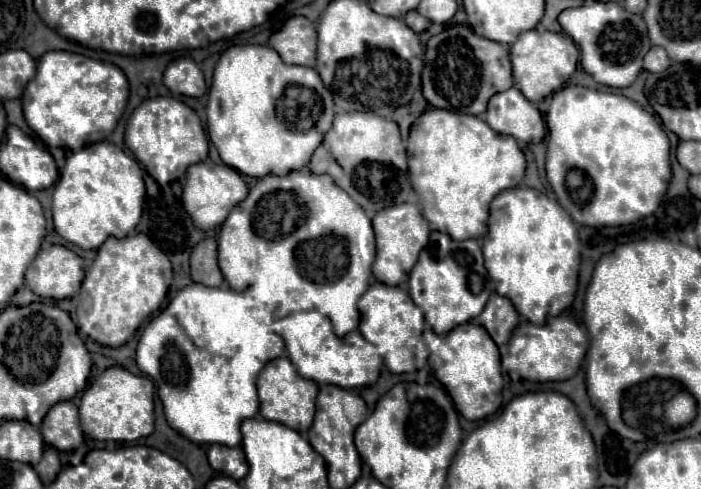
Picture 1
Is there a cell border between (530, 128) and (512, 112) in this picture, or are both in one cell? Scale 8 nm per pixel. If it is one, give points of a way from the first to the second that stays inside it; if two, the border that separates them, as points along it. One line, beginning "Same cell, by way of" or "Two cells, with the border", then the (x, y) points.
Same cell, by way of (524, 118)

